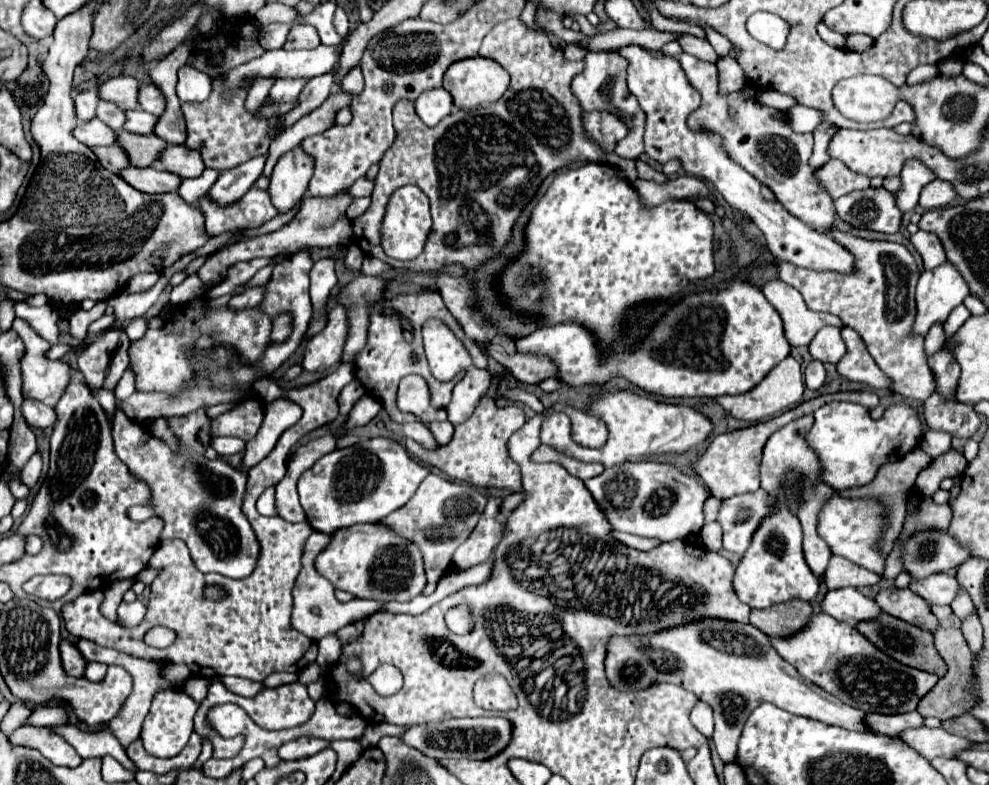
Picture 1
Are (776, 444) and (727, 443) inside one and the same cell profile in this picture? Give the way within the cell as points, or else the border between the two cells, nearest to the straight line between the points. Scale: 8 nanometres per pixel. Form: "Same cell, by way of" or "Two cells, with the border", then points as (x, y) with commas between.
Two cells, with the border (761, 487), (760, 464), (763, 447), (765, 447), (767, 439), (791, 421), (805, 415), (814, 414)

